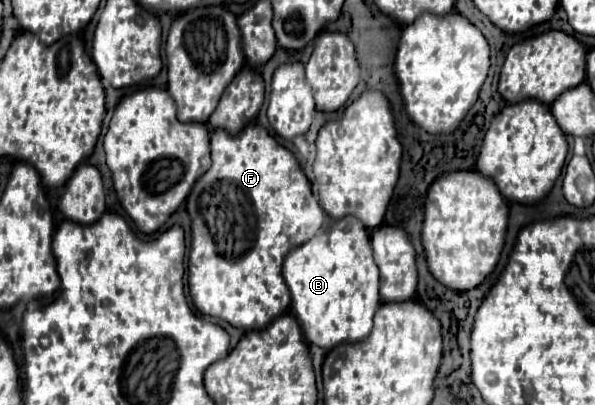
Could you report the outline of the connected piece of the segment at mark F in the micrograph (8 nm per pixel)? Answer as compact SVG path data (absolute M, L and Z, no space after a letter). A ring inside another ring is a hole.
M246 124L238 136L212 132L210 148L212 166L196 180L186 198L186 210L192 220L192 246L188 256L190 296L202 314L222 318L244 330L260 330L288 310L290 290L282 280L284 256L320 232L324 212L316 196L312 196L310 180L300 168L296 156L280 146L266 128Z

